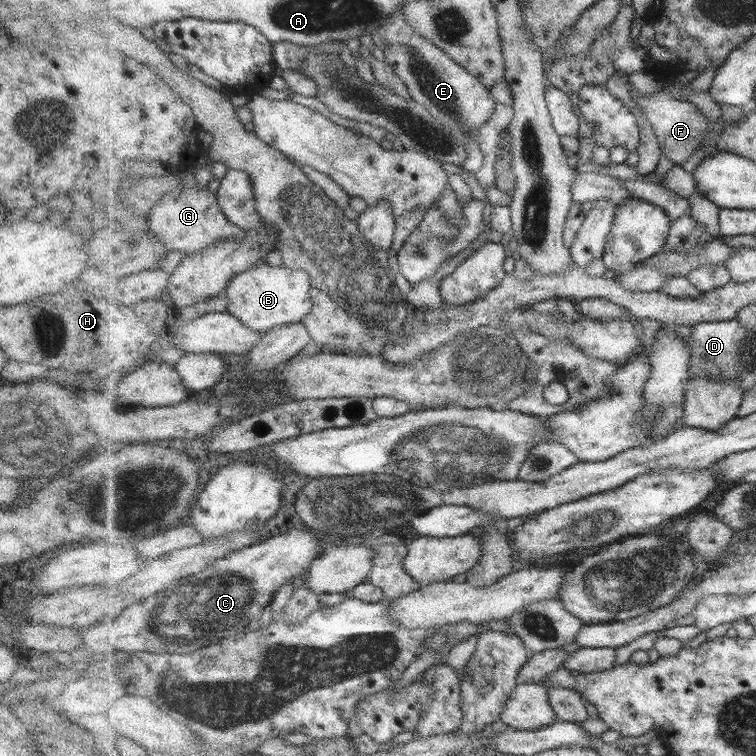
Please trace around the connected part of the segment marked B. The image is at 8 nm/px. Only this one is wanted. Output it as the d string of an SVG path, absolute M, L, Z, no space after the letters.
M266 262L238 274L229 281L223 295L227 297L227 312L236 316L245 326L266 333L277 327L303 322L313 308L310 295L312 278L307 271L269 266Z

